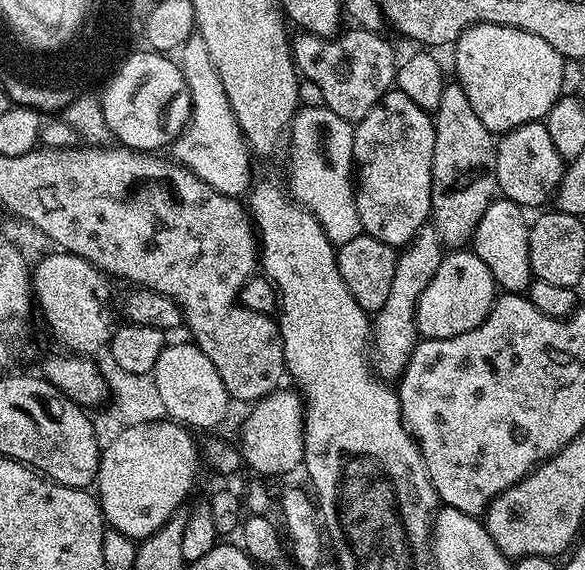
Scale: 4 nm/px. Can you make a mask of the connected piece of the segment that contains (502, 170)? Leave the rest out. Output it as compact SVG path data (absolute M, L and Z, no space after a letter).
M531 121L530 123L526 123L525 125L523 125L522 127L514 127L508 133L503 134L503 136L501 136L499 140L497 140L496 188L497 190L499 190L501 194L503 194L505 198L507 198L507 200L512 201L515 205L519 205L523 207L525 210L531 211L531 209L536 209L536 208L537 208L536 210L539 210L541 207L544 207L544 206L539 207L539 205L544 205L547 203L547 201L549 204L549 202L551 202L553 198L555 198L556 192L558 191L558 187L560 186L560 181L564 178L565 168L566 168L566 162L563 157L560 157L558 155L558 150L554 148L554 142L550 140L550 131L546 131L546 127L544 126L543 121Z

